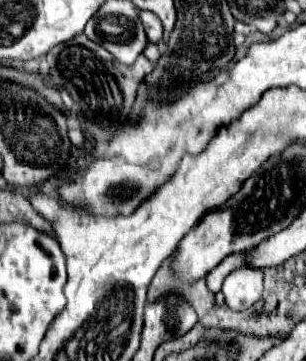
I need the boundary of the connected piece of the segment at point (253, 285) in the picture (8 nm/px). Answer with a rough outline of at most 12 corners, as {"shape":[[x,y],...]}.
{"shape":[[234,269],[222,285],[226,303],[244,311],[262,295],[264,271]]}

